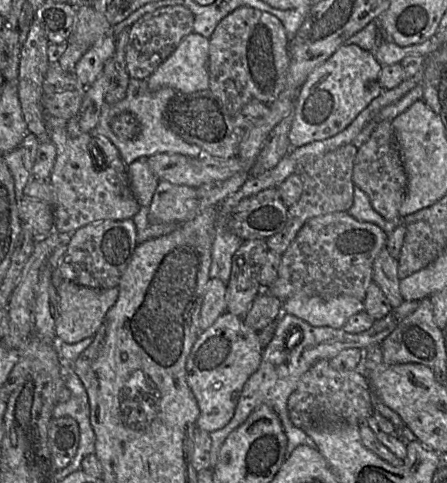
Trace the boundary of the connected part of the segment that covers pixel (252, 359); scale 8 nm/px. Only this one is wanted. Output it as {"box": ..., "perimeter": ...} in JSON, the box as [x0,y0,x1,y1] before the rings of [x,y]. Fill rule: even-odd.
{"box":[186,311,261,433],"perimeter":[[[228,311],[199,333],[186,362],[186,381],[200,410],[197,429],[212,433],[231,421],[246,381],[260,365],[261,353],[258,333]]]}

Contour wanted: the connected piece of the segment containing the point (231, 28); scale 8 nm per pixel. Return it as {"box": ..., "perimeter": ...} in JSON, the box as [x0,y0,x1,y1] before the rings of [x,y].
{"box":[209,6,290,114],"perimeter":[[[240,6],[224,17],[209,39],[209,90],[234,114],[245,104],[257,100],[266,105],[274,102],[286,85],[290,65],[289,41],[282,22],[274,15],[249,6]]]}

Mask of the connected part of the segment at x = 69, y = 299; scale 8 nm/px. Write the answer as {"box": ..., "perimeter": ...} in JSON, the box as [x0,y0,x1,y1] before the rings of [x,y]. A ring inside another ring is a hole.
{"box":[56,280,118,344],"perimeter":[[[63,280],[57,287],[57,294],[56,340],[59,343],[74,344],[96,334],[107,312],[118,298],[118,288],[92,289]]]}

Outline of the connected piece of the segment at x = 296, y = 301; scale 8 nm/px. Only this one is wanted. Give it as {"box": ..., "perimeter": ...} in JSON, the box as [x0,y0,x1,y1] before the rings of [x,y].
{"box":[282,295,363,329],"perimeter":[[[349,295],[331,299],[291,298],[282,302],[282,313],[294,315],[314,327],[334,329],[342,329],[351,316],[363,310],[363,302]]]}

